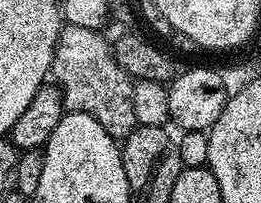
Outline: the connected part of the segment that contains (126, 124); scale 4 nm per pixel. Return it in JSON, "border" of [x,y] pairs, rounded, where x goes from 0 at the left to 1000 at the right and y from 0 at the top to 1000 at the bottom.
{"border":[[[245,118],[211,217],[192,374],[226,424],[253,552],[356,567],[425,675],[467,704],[525,626],[525,567],[510,567],[510,389],[448,310],[425,266],[429,207],[395,172],[375,143]]]}

